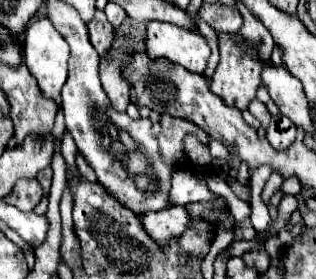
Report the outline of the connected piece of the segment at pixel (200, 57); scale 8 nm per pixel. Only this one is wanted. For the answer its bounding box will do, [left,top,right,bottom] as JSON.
[147,22,211,74]

